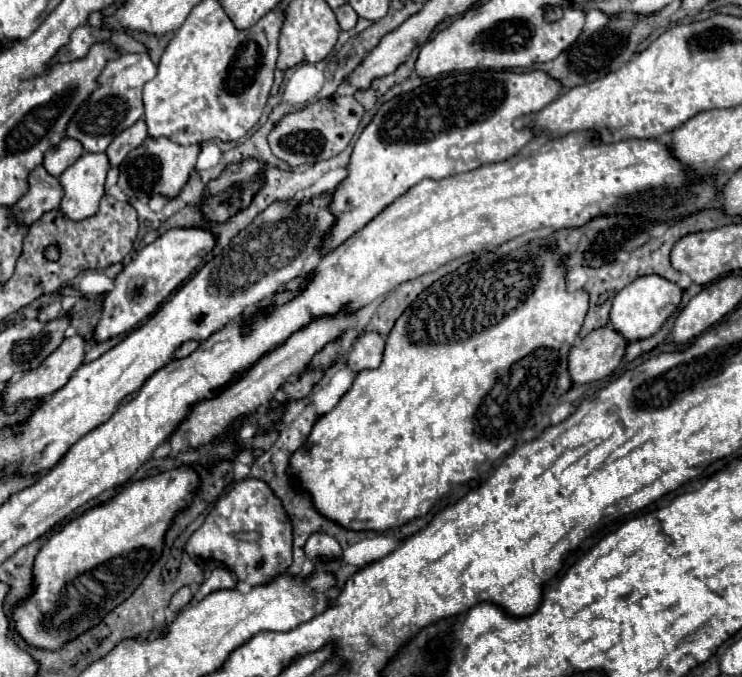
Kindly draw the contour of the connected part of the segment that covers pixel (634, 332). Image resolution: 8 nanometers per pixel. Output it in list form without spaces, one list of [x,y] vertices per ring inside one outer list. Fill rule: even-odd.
[[[657,275],[639,277],[615,295],[613,307],[611,307],[611,325],[627,341],[637,341],[637,339],[651,337],[661,329],[661,325],[667,321],[667,317],[675,313],[677,305],[681,303],[681,293],[683,291],[675,283],[671,283],[663,277],[657,277]]]

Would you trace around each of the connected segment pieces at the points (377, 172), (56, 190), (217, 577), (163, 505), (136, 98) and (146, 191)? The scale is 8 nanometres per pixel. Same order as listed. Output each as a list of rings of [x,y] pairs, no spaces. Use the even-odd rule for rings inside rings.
[[[541,69],[525,73],[467,71],[451,73],[413,89],[413,103],[411,93],[383,103],[359,135],[353,147],[349,175],[333,193],[331,213],[337,217],[337,223],[325,237],[321,255],[363,229],[377,213],[419,181],[439,181],[513,157],[535,137],[531,127],[515,129],[513,121],[541,111],[559,97],[561,89],[561,81]],[[451,147],[471,147],[469,161],[463,157],[451,159]]]
[[[43,165],[35,167],[27,177],[29,189],[27,193],[9,207],[13,223],[29,229],[35,221],[39,221],[47,211],[57,209],[59,201],[63,197],[63,189],[59,185],[59,179],[49,175]]]
[[[213,569],[213,573],[199,585],[197,593],[193,595],[193,601],[201,601],[203,597],[207,597],[209,593],[217,591],[217,589],[233,589],[237,583],[233,581],[231,573],[227,569]]]
[[[191,467],[147,477],[53,533],[35,557],[35,595],[13,611],[19,635],[35,647],[55,651],[65,641],[95,627],[107,611],[113,611],[135,591],[159,559],[173,517],[191,501],[195,487],[197,473]]]
[[[119,51],[117,59],[109,59],[101,75],[97,77],[97,89],[85,99],[85,103],[71,117],[65,135],[77,139],[87,153],[101,153],[109,147],[117,133],[129,129],[135,121],[143,117],[143,101],[141,91],[147,81],[151,81],[157,73],[153,61],[147,53],[123,53]]]
[[[147,137],[137,149],[129,151],[125,161],[119,165],[117,185],[129,199],[137,199],[141,195],[163,195],[167,199],[173,199],[179,195],[191,171],[195,169],[197,155],[199,155],[199,145],[183,147],[165,137],[161,139]]]

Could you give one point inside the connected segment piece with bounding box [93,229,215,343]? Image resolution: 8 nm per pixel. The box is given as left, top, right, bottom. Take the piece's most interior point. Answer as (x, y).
(159, 268)

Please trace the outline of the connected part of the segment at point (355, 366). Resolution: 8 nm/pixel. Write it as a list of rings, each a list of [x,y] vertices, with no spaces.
[[[373,331],[363,333],[353,343],[353,347],[349,351],[349,357],[347,357],[347,365],[353,371],[377,369],[377,365],[381,365],[383,349],[385,349],[385,339],[379,333],[373,333]]]

